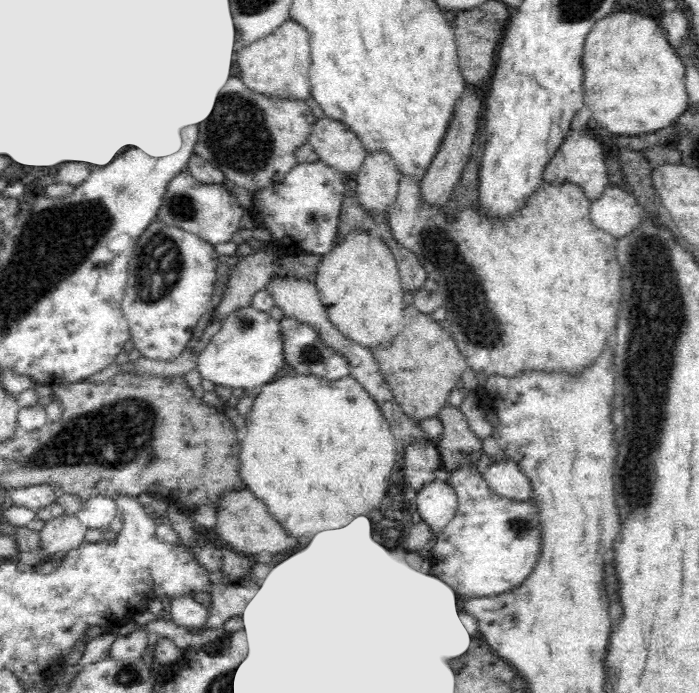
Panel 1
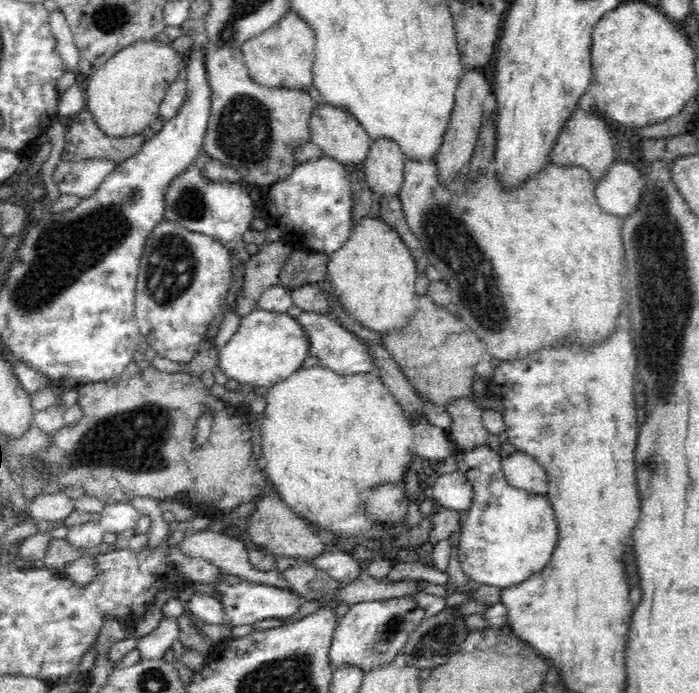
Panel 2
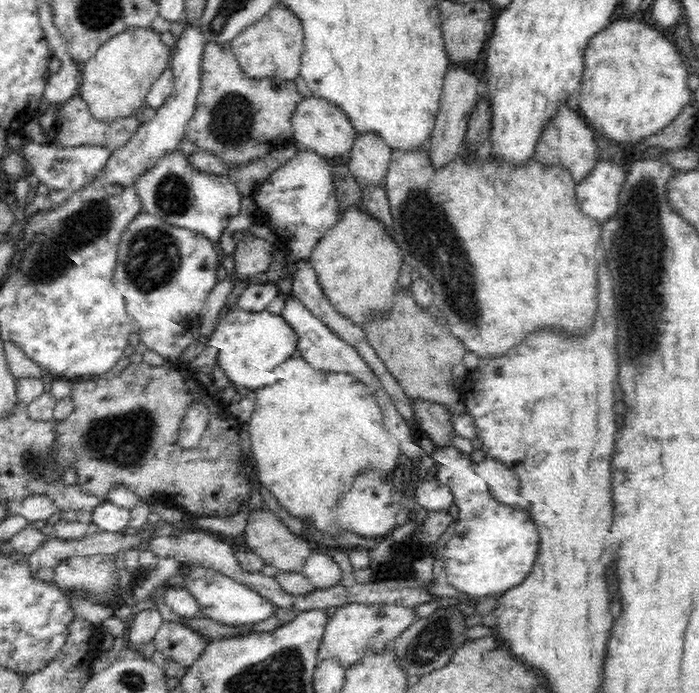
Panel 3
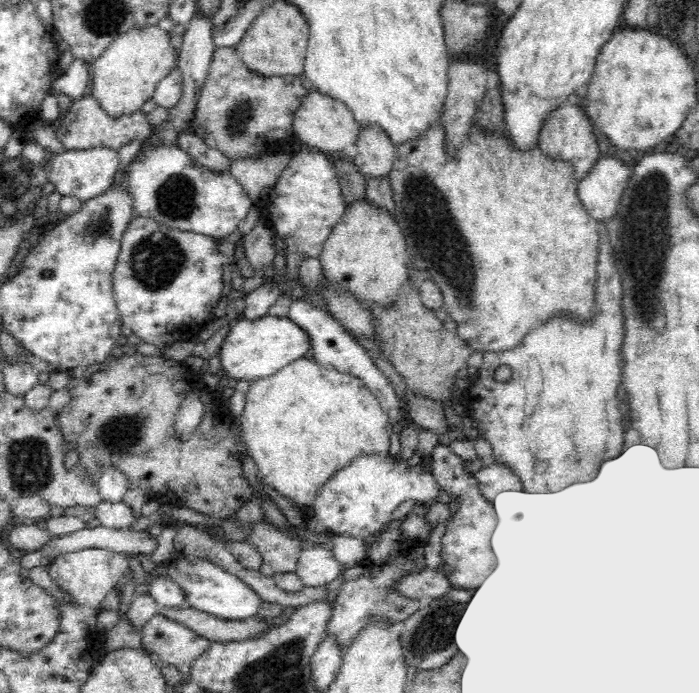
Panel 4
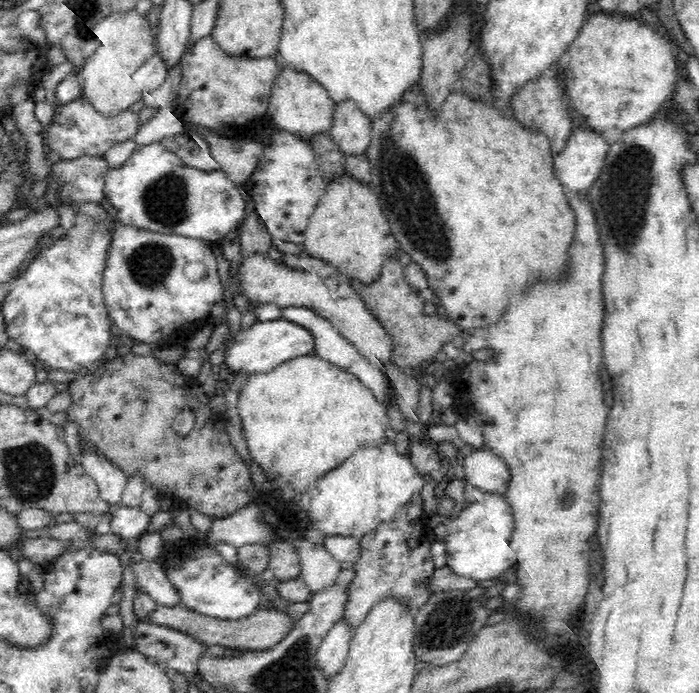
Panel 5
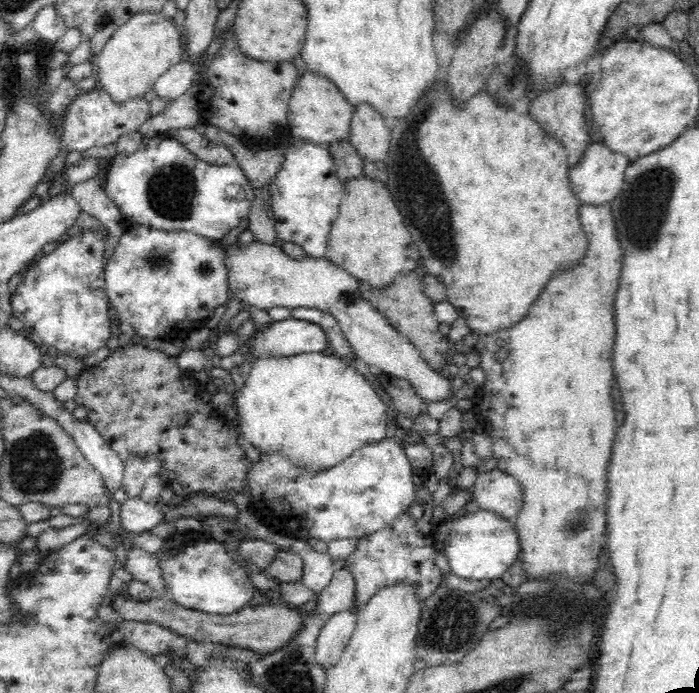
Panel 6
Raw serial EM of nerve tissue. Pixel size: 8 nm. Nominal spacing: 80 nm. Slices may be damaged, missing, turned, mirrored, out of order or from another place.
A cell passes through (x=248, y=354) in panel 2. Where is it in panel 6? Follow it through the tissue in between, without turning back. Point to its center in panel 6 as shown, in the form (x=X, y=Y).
(x=293, y=336)

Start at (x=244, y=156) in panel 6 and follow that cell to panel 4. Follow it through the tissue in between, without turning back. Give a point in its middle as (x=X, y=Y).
(x=257, y=176)

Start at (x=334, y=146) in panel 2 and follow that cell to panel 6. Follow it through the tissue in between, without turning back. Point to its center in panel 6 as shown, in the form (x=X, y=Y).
(x=318, y=112)

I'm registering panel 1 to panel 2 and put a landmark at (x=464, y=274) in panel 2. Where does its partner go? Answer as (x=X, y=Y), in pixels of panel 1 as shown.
(x=452, y=281)

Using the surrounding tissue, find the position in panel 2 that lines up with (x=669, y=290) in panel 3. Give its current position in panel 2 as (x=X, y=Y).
(x=687, y=279)

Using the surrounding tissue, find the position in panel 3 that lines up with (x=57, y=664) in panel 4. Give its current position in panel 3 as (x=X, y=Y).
(x=63, y=668)

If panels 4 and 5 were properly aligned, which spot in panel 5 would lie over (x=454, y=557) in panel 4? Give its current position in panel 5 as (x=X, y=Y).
(x=455, y=554)

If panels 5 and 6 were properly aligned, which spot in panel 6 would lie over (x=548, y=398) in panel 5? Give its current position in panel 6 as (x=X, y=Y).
(x=562, y=418)

